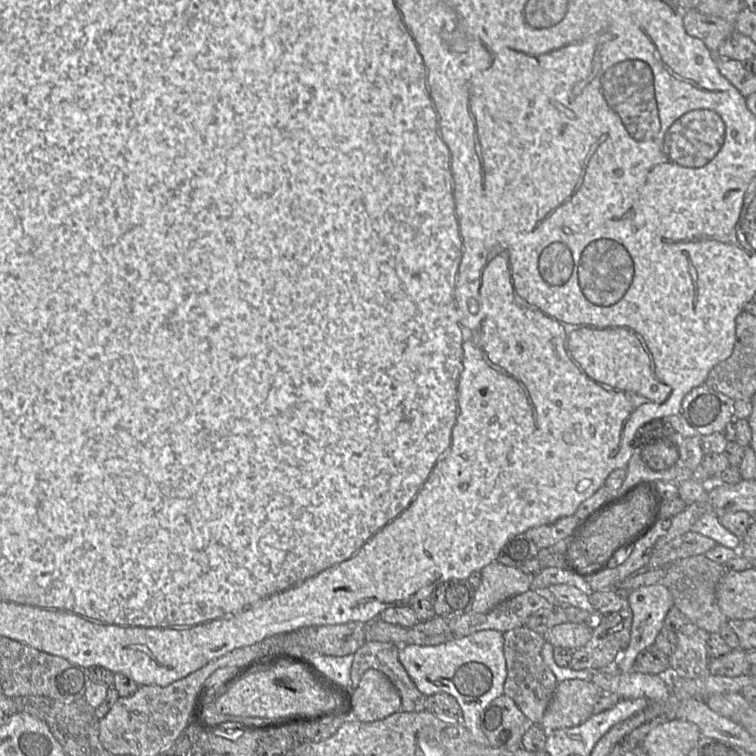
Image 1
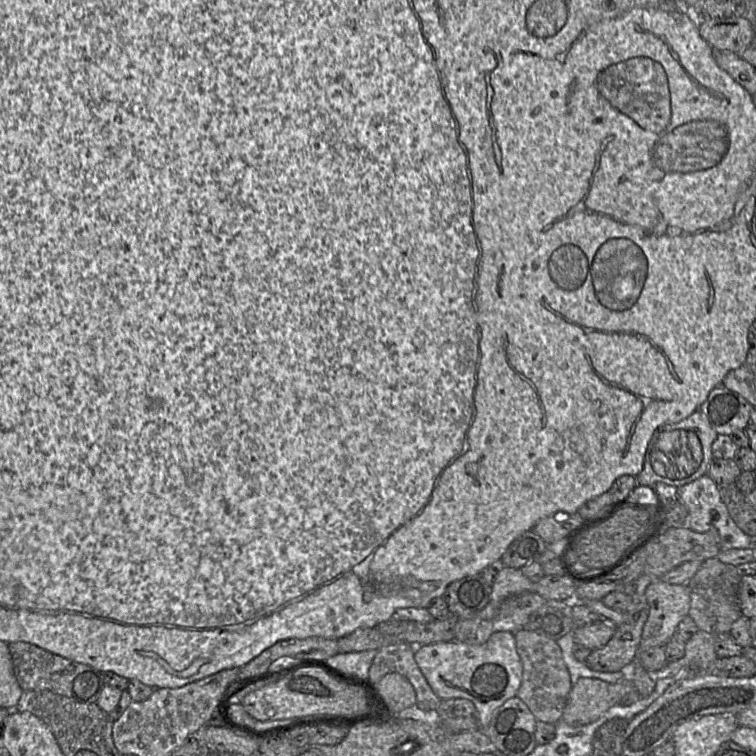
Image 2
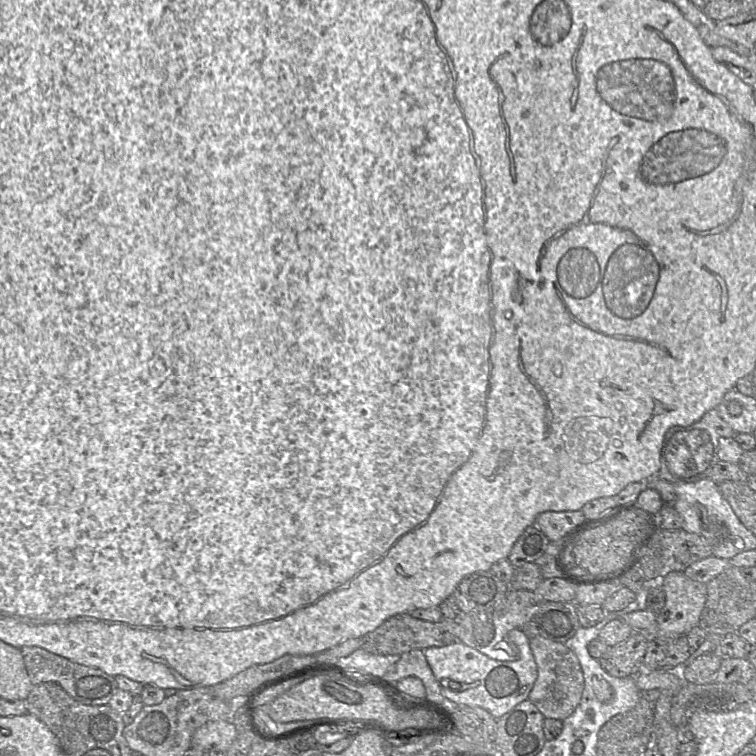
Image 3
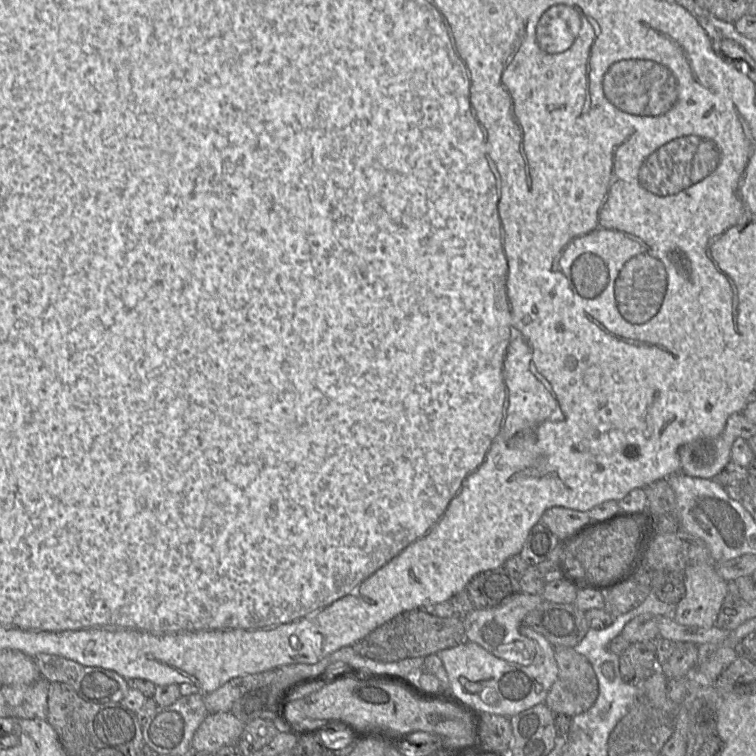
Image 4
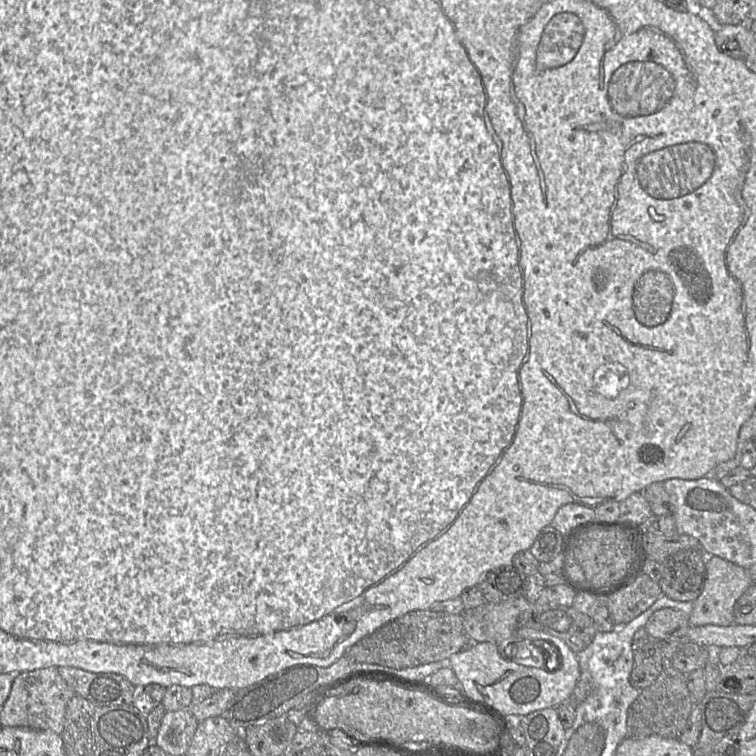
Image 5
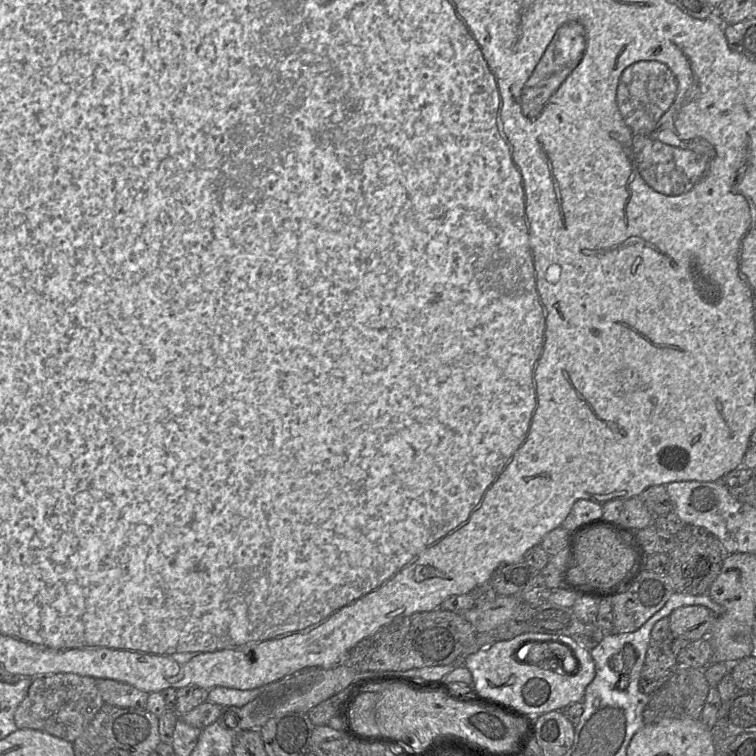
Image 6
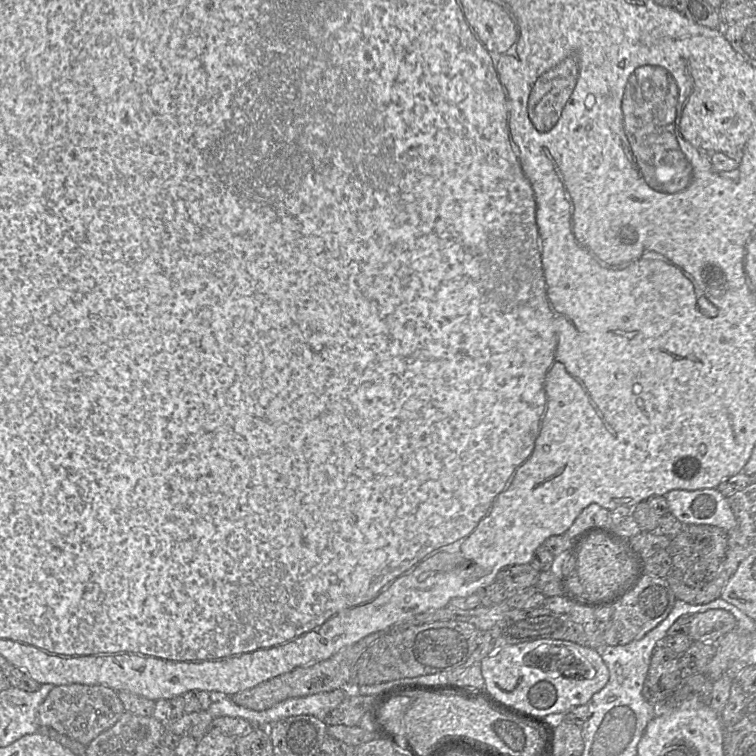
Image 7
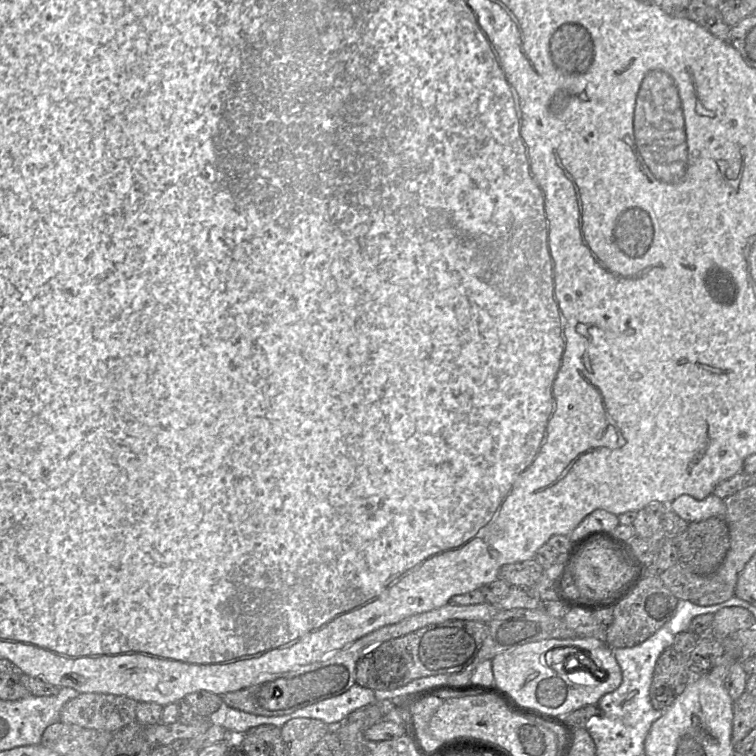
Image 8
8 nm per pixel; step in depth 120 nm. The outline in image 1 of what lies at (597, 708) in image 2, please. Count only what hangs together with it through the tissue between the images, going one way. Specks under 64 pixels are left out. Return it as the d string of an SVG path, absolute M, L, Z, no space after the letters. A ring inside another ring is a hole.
M569 679L557 684L540 726L551 732L583 724L593 714L603 690L589 680Z

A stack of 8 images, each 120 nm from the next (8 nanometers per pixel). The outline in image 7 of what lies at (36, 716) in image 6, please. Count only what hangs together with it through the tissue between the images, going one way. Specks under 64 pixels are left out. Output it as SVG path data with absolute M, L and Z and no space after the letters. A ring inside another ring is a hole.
M69 684L54 686L38 709L41 730L54 730L87 745L113 726L125 708L118 692L103 685Z

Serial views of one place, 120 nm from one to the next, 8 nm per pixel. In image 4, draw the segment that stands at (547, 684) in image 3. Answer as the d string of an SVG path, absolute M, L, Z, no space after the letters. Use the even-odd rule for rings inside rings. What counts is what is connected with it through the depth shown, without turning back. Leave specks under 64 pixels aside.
M554 646L554 658L558 667L556 681L550 688L545 704L554 714L573 717L588 710L596 701L599 685L590 662L571 647Z

